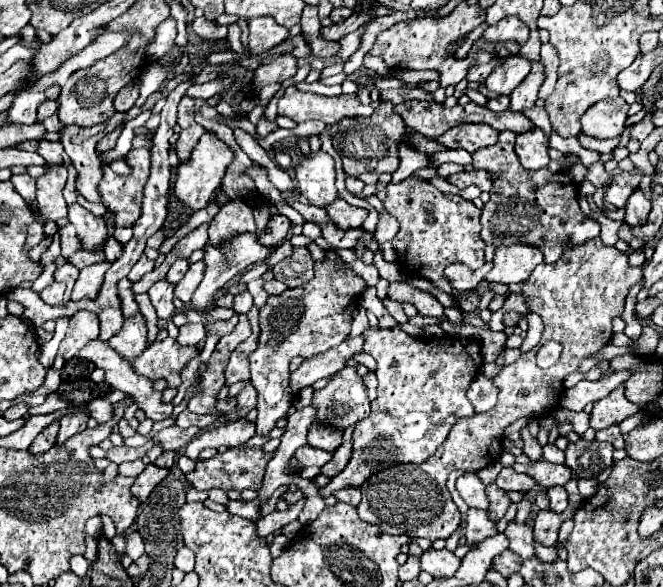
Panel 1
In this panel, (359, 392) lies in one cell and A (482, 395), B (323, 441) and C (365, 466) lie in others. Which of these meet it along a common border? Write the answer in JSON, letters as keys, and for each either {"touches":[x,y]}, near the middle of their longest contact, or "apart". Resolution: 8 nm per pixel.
{"A":"apart","B":{"touches":[328,425]},"C":{"touches":[367,416]}}

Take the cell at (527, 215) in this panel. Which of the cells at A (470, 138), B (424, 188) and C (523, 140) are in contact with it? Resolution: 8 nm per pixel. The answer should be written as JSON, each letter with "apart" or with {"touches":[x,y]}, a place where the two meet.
{"A":{"touches":[487,145]},"B":{"touches":[481,229]},"C":{"touches":[520,161]}}

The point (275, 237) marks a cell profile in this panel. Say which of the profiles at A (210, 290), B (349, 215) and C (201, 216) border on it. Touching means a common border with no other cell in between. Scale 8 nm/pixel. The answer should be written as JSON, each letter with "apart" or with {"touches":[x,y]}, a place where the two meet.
{"A":{"touches":[262,243]},"B":"apart","C":"apart"}

